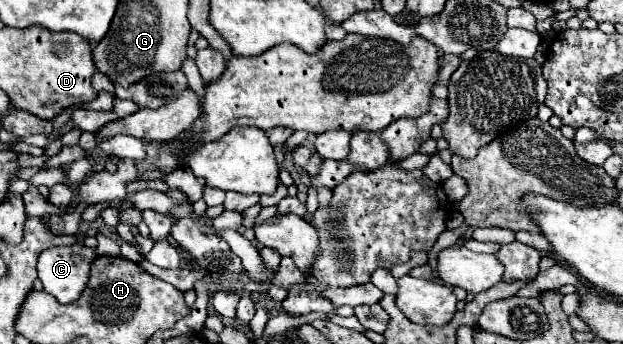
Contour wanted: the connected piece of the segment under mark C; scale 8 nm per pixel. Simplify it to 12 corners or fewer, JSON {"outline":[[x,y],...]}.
{"outline":[[82,242],[38,256],[38,278],[60,304],[80,298],[96,252]]}

